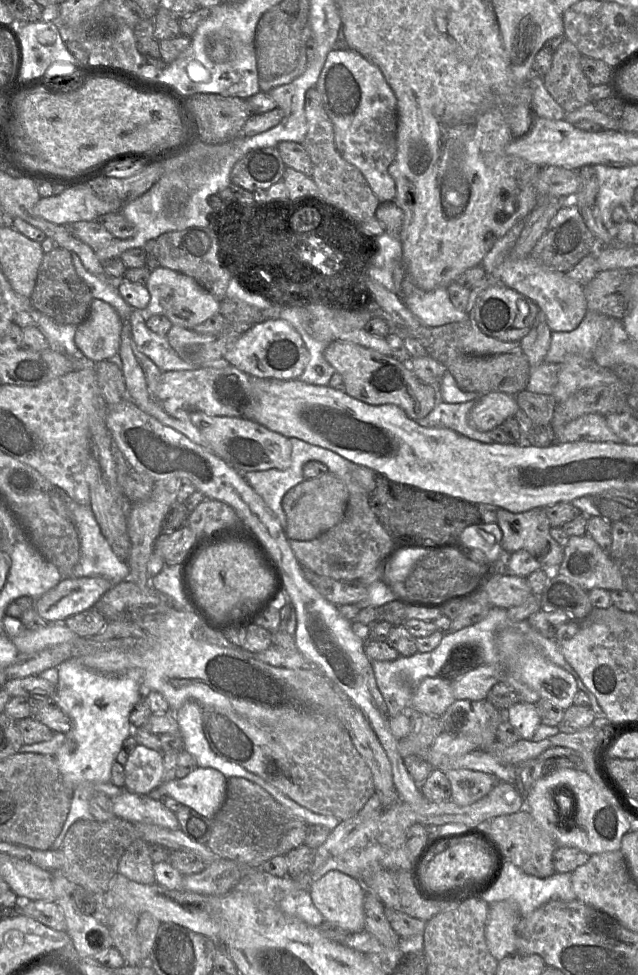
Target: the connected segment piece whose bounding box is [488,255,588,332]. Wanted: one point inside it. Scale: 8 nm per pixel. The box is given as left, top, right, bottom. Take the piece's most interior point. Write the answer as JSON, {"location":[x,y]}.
{"location":[562,299]}

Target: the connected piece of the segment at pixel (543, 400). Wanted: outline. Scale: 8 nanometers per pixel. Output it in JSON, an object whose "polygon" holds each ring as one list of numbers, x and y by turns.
{"polygon":[[523,390,515,395,521,410,533,421,534,425,549,425,554,417,557,402,550,394,537,394]]}

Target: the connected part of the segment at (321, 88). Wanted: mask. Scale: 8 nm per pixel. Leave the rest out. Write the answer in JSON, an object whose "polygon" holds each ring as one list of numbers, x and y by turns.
{"polygon":[[336,48,328,53,315,87,332,122,335,147,340,156,362,173,380,203,393,201,396,185,388,167,396,155,397,99,380,68,349,48]]}

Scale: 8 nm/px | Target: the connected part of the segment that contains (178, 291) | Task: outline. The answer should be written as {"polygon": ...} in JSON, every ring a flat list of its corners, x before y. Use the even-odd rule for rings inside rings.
{"polygon":[[158,267,152,270,145,287,150,294,149,304,142,310,146,321,150,316,163,315,170,320,172,325,193,329,195,326,219,313,219,300,193,278,171,269]]}

